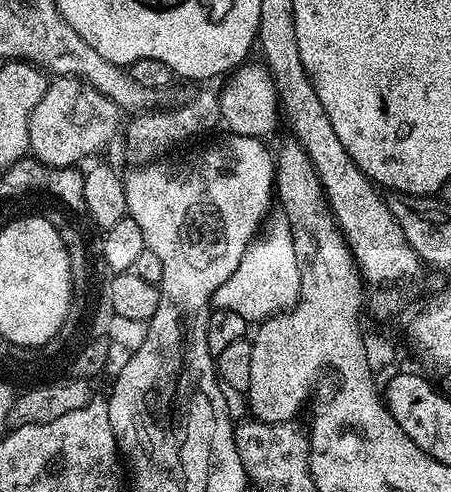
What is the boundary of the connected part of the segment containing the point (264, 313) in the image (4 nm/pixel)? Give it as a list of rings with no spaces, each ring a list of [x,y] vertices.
[[[270,216],[264,222],[263,232],[245,252],[239,267],[235,267],[235,275],[231,275],[231,279],[227,279],[227,283],[223,283],[223,287],[219,287],[219,291],[215,291],[213,296],[213,305],[216,308],[235,311],[235,315],[243,315],[243,319],[250,323],[266,321],[276,313],[291,309],[299,295],[299,267],[295,259],[295,243],[291,243],[291,227],[285,216],[276,216]]]

